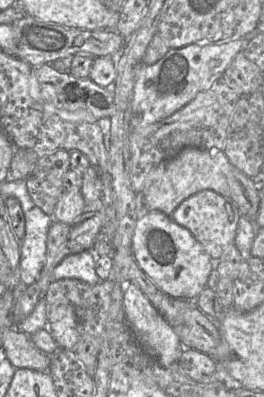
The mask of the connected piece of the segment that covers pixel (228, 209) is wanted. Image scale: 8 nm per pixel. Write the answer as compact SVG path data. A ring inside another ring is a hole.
M202 190L183 202L174 210L171 219L188 229L193 237L202 245L210 259L216 262L224 251L232 244L237 233L240 213L230 198L226 198L213 190Z

